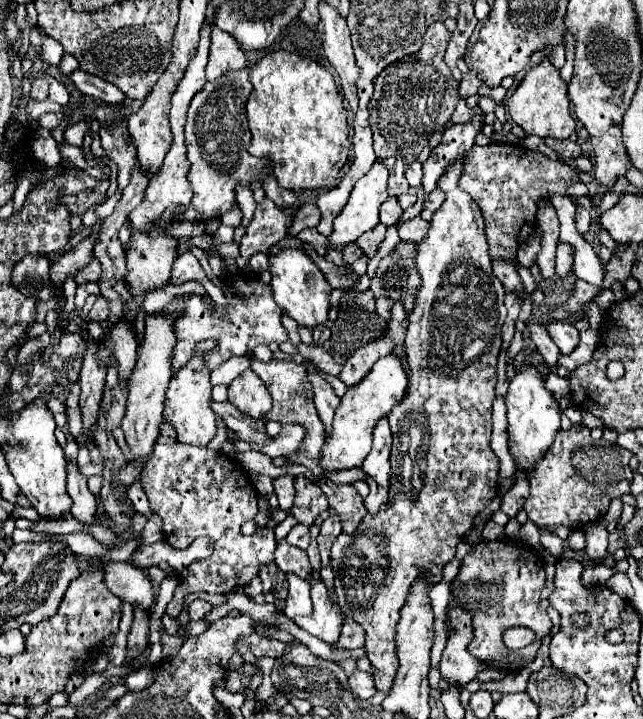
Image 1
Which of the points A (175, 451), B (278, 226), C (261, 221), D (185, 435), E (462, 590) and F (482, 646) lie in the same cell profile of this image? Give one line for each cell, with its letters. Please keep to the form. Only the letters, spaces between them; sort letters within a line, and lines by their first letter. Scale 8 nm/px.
A
B C
D
E F

